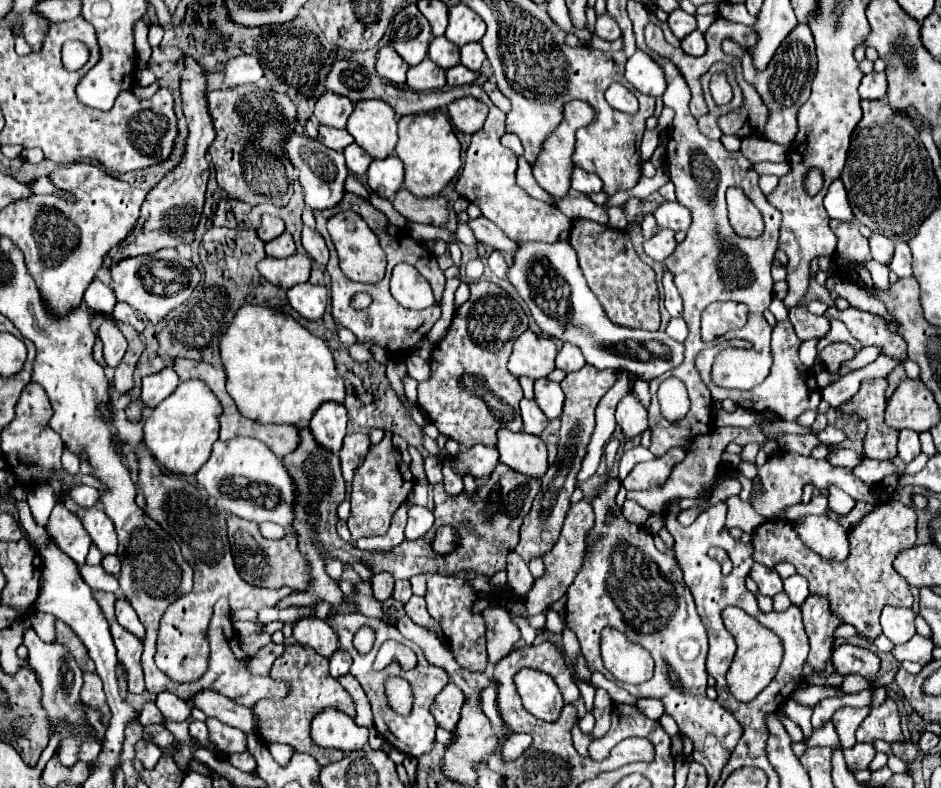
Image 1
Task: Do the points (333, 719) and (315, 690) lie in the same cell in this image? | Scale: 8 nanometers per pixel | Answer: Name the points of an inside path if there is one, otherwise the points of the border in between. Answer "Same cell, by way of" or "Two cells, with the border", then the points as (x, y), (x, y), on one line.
Two cells, with the border (326, 748), (322, 748), (312, 740), (312, 720), (326, 708), (343, 710), (348, 716), (355, 719)

